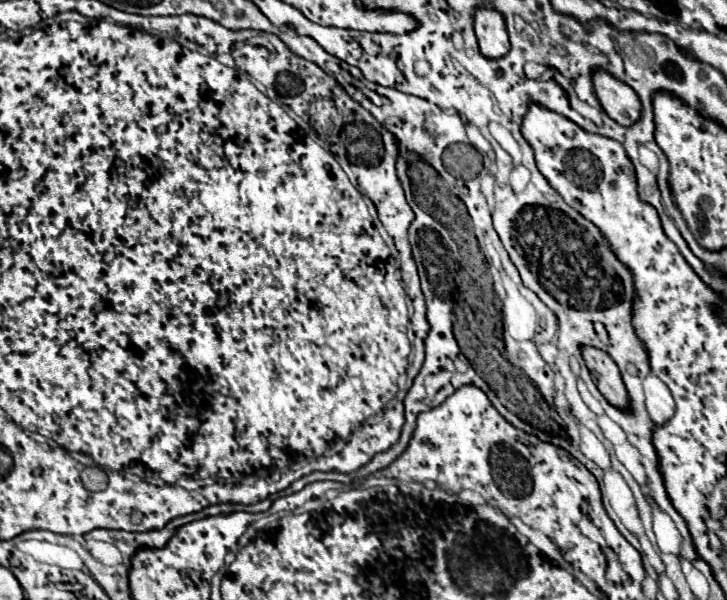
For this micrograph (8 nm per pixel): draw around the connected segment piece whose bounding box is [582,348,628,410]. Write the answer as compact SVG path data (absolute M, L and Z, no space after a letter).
M582 348L582 352L586 366L592 374L592 380L598 386L598 390L604 394L604 398L612 406L620 410L628 410L628 390L620 378L620 370L616 362L598 348Z

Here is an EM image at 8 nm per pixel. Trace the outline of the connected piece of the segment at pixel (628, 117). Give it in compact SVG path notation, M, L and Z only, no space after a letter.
M600 68L594 70L592 82L600 106L612 120L616 120L622 126L630 126L640 118L640 98L636 98L636 92L628 84L620 82L618 78Z

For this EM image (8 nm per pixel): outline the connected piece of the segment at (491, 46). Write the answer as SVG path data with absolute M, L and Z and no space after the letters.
M476 8L474 12L474 30L478 36L480 52L486 58L502 58L510 50L508 32L504 14L494 8Z

